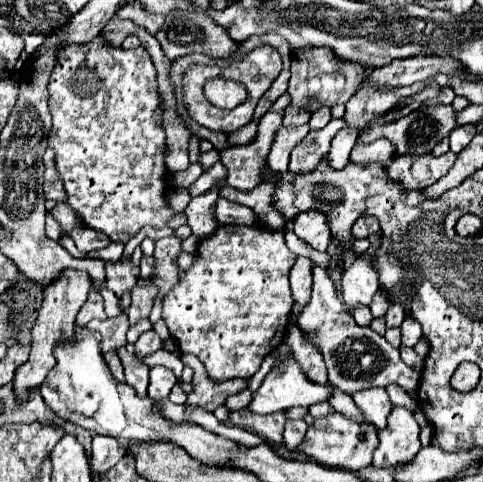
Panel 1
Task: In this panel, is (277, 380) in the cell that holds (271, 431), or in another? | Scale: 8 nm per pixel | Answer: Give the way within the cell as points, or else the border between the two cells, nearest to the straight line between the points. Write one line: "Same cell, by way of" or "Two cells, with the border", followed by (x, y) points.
Two cells, with the border (247, 407), (250, 411), (262, 415), (268, 413), (277, 413), (278, 411), (287, 411)

